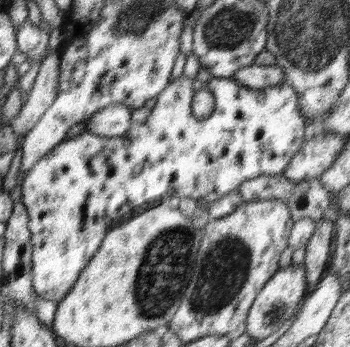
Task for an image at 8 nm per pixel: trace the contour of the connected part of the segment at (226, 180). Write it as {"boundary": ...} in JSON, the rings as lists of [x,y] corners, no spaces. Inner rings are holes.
{"boundary":[[[181,74],[174,81],[169,81],[169,84],[157,95],[157,102],[151,109],[147,120],[143,123],[132,124],[129,130],[120,137],[105,137],[87,132],[85,130],[81,135],[77,135],[69,140],[61,141],[51,152],[47,152],[42,156],[27,172],[22,184],[17,191],[17,196],[29,217],[28,229],[30,230],[30,241],[32,244],[32,287],[38,296],[42,296],[45,300],[54,300],[59,302],[73,288],[75,281],[79,278],[91,257],[97,252],[101,246],[105,235],[113,228],[119,226],[121,222],[125,222],[127,218],[131,218],[131,214],[141,212],[143,204],[147,202],[163,203],[168,199],[175,197],[191,196],[195,199],[207,198],[205,205],[211,204],[225,194],[238,190],[239,185],[246,180],[251,180],[256,176],[261,175],[281,175],[287,168],[289,162],[295,153],[299,152],[301,146],[306,141],[303,137],[305,128],[305,117],[298,109],[298,92],[288,83],[276,84],[275,86],[265,87],[263,89],[252,89],[235,82],[231,77],[219,78],[211,77],[211,80],[206,82],[206,89],[213,93],[215,104],[213,112],[204,119],[198,119],[193,116],[191,105],[192,98],[195,94],[192,87],[192,81],[187,76]]]}

